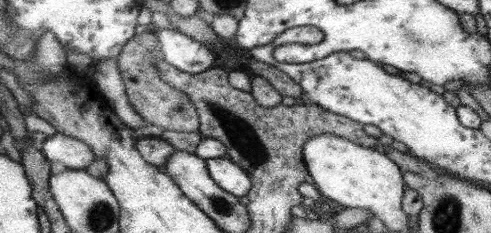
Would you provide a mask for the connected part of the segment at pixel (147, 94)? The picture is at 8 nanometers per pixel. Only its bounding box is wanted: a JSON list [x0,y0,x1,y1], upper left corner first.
[117,29,199,132]

